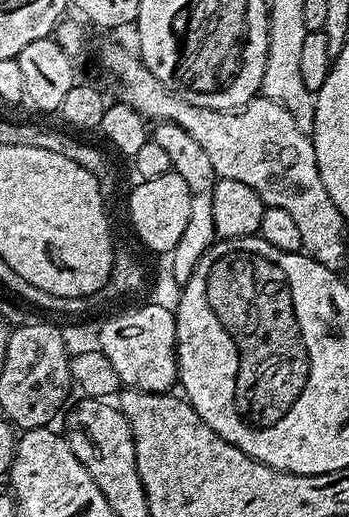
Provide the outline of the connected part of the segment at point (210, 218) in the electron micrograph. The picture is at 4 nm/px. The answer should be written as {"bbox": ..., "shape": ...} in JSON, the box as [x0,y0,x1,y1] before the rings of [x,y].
{"bbox":[151,122,217,284],"shape":[[[173,122],[159,123],[151,131],[151,141],[156,142],[167,153],[172,165],[171,173],[182,176],[186,180],[186,188],[190,188],[190,220],[182,236],[178,236],[178,244],[170,251],[172,258],[172,278],[177,284],[183,284],[194,272],[198,260],[217,241],[216,229],[214,228],[214,184],[217,175],[214,172],[214,164],[206,156],[206,151],[190,137],[190,134],[178,128]]]}

